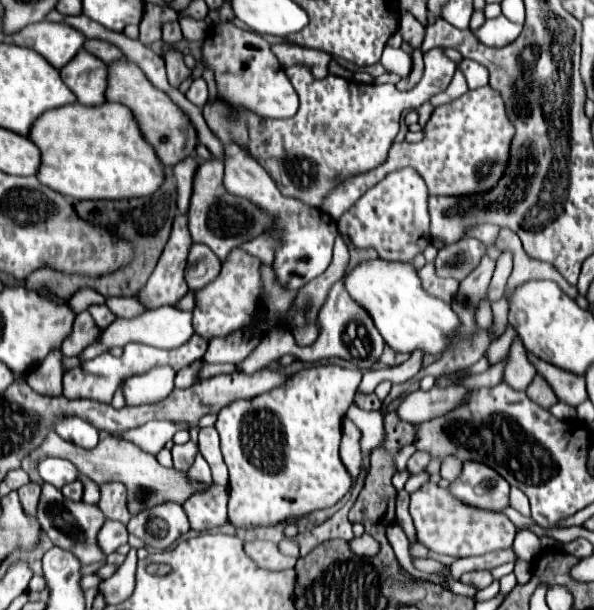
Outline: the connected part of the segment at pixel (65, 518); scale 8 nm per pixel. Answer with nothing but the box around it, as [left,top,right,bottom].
[38,483,106,565]

